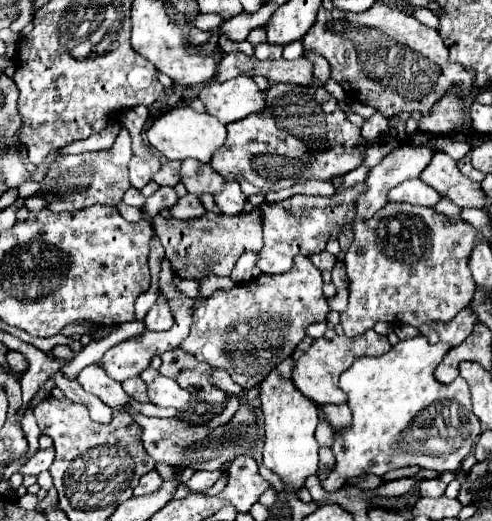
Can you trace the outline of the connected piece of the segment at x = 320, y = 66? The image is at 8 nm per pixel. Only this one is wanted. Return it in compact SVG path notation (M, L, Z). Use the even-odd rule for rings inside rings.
M304 51L304 57L314 63L314 77L318 77L324 83L330 77L330 67L328 67L326 59L314 51Z

